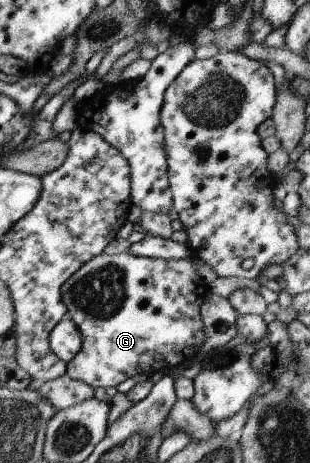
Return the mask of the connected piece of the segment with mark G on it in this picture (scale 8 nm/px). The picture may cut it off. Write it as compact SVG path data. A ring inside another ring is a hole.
M126 252L93 257L61 285L60 301L82 338L79 351L66 364L67 377L85 383L92 389L115 388L136 374L148 377L158 372L164 374L170 372L172 367L184 366L196 359L204 341L200 306L206 296L206 293L199 297L195 295L195 288L199 284L203 283L197 275L197 264L192 256L167 260L133 256Z

